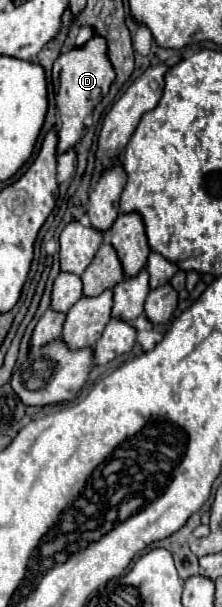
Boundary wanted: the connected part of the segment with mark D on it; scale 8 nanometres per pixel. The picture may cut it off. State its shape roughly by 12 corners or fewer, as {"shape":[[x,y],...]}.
{"shape":[[94,33],[52,67],[58,153],[116,79],[108,43]]}

